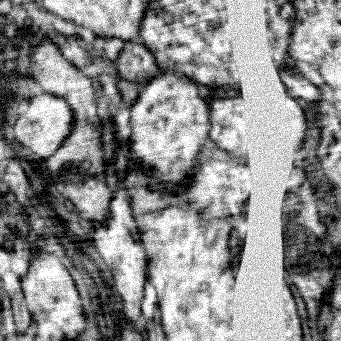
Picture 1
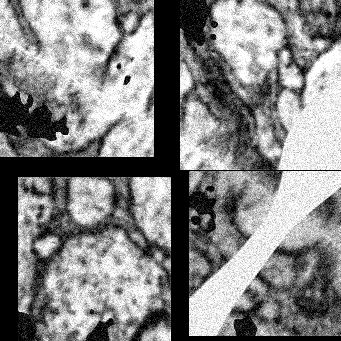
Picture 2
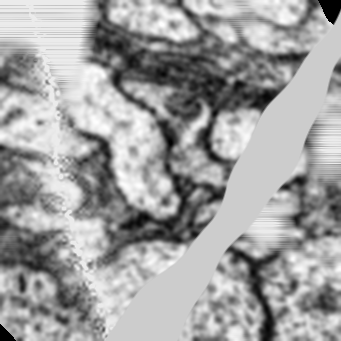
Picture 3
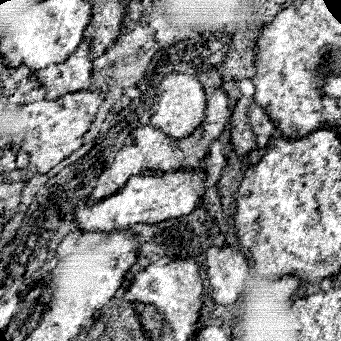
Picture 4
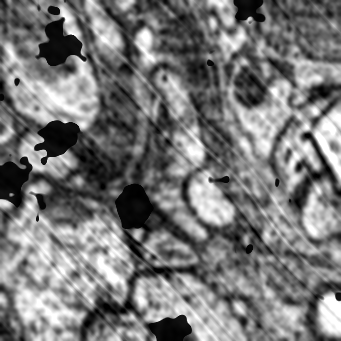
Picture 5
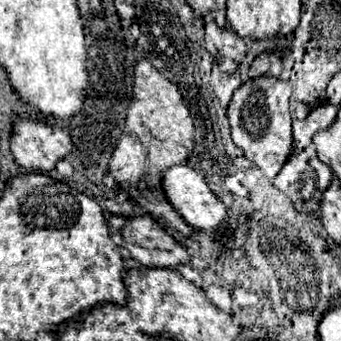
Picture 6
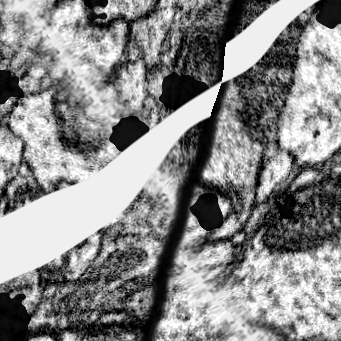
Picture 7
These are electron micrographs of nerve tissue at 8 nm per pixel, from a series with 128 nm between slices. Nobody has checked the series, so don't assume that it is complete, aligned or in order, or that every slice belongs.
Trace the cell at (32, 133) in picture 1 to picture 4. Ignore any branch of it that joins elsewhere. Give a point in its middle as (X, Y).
(180, 109)

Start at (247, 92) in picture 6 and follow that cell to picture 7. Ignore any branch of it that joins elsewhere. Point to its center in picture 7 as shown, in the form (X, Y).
(67, 132)

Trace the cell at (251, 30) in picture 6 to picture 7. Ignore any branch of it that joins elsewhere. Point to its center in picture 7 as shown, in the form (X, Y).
(79, 52)

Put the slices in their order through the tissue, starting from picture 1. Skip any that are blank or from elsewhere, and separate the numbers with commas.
1, 2, 3, 4, 5, 6, 7

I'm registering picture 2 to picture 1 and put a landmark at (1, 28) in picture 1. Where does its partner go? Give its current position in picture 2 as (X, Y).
(339, 315)

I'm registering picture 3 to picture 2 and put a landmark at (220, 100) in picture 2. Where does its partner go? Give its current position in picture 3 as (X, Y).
(160, 62)

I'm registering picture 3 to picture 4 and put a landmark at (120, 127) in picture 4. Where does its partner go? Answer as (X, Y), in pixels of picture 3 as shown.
(185, 86)

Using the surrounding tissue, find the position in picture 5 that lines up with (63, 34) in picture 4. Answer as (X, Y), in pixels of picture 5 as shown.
(338, 132)

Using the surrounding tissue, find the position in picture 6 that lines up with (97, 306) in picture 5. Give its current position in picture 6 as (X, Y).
(88, 314)

